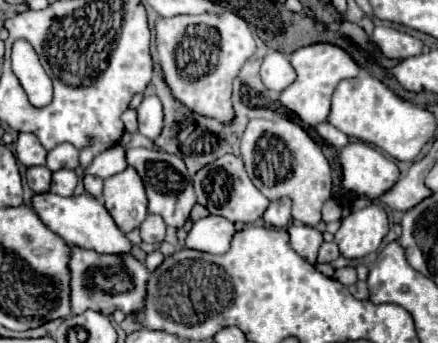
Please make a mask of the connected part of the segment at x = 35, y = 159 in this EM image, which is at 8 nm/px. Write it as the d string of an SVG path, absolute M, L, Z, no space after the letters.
M20 134L16 140L16 158L26 166L44 166L46 164L46 148L38 142L34 134Z

